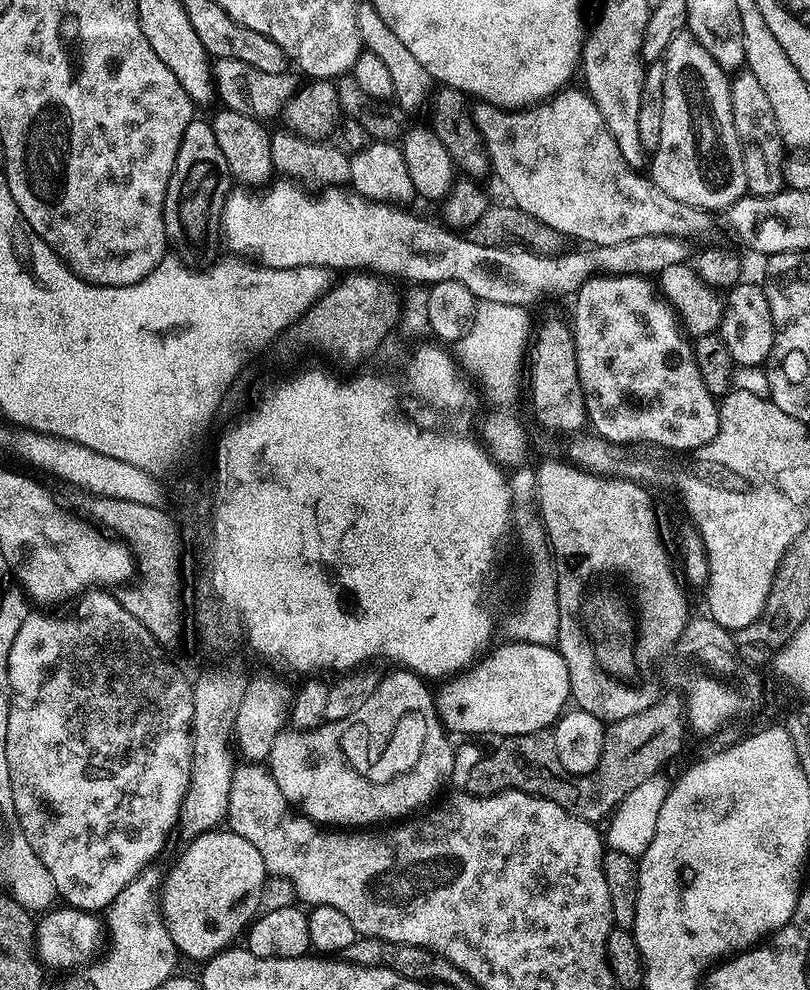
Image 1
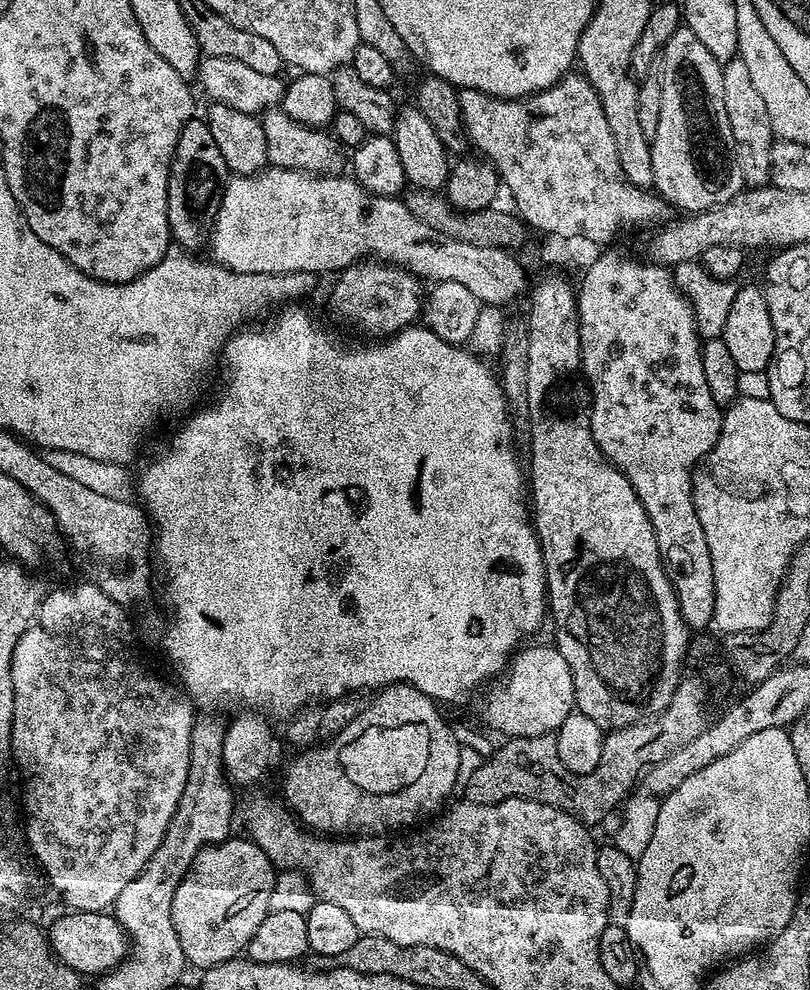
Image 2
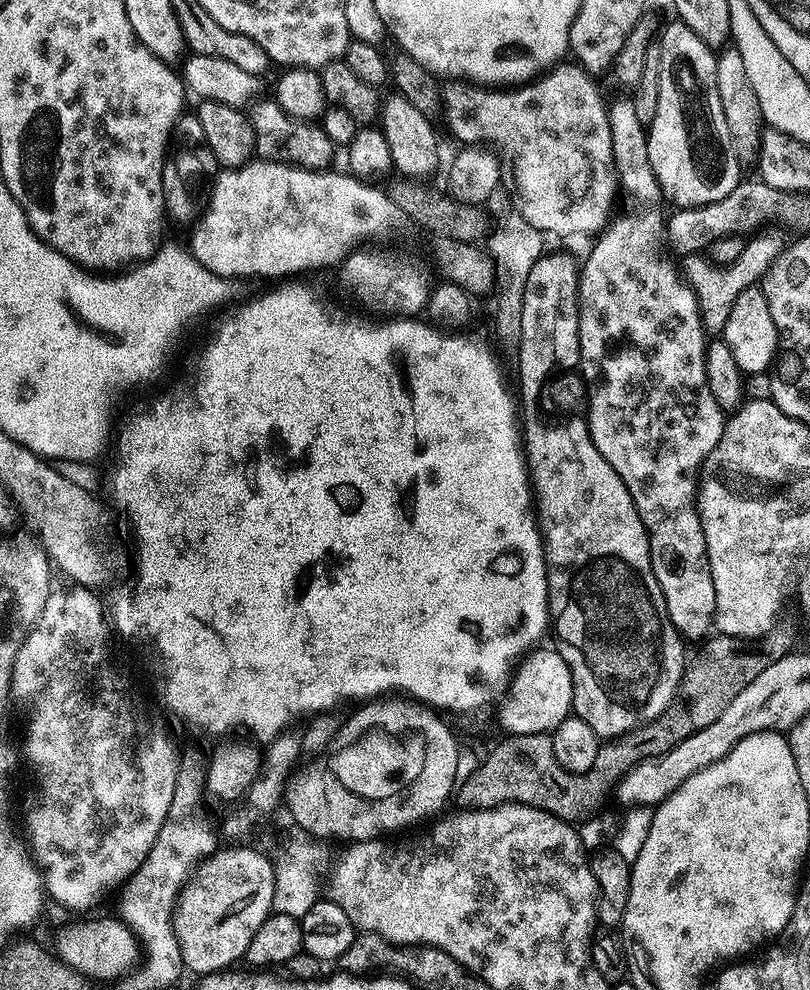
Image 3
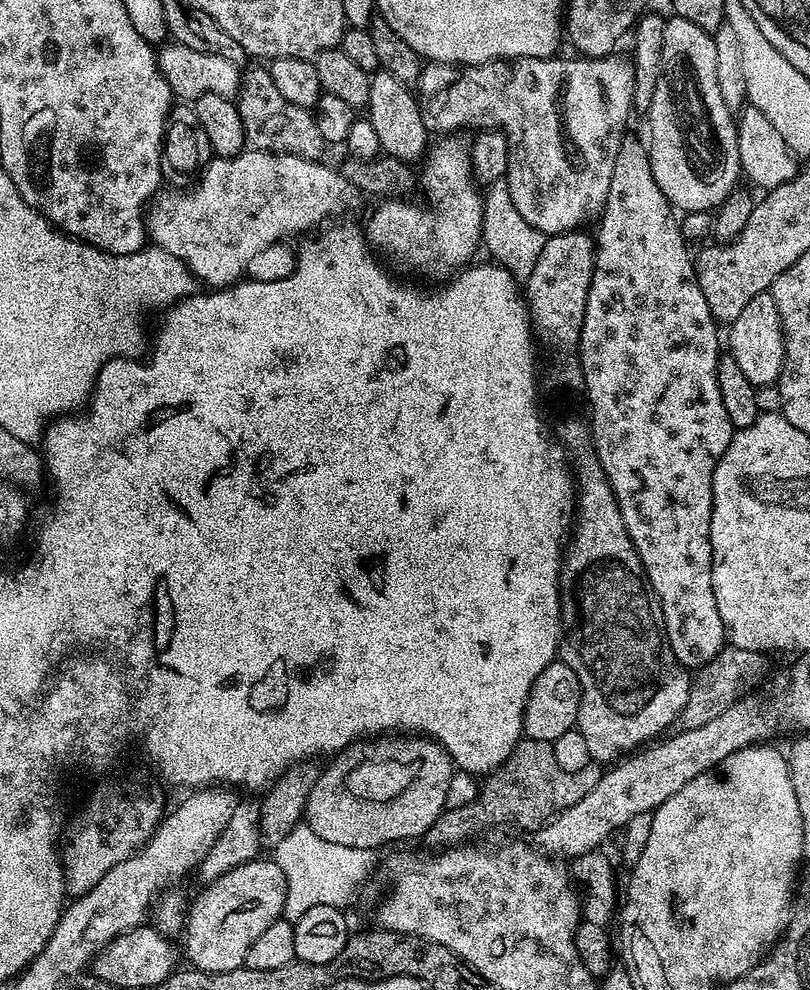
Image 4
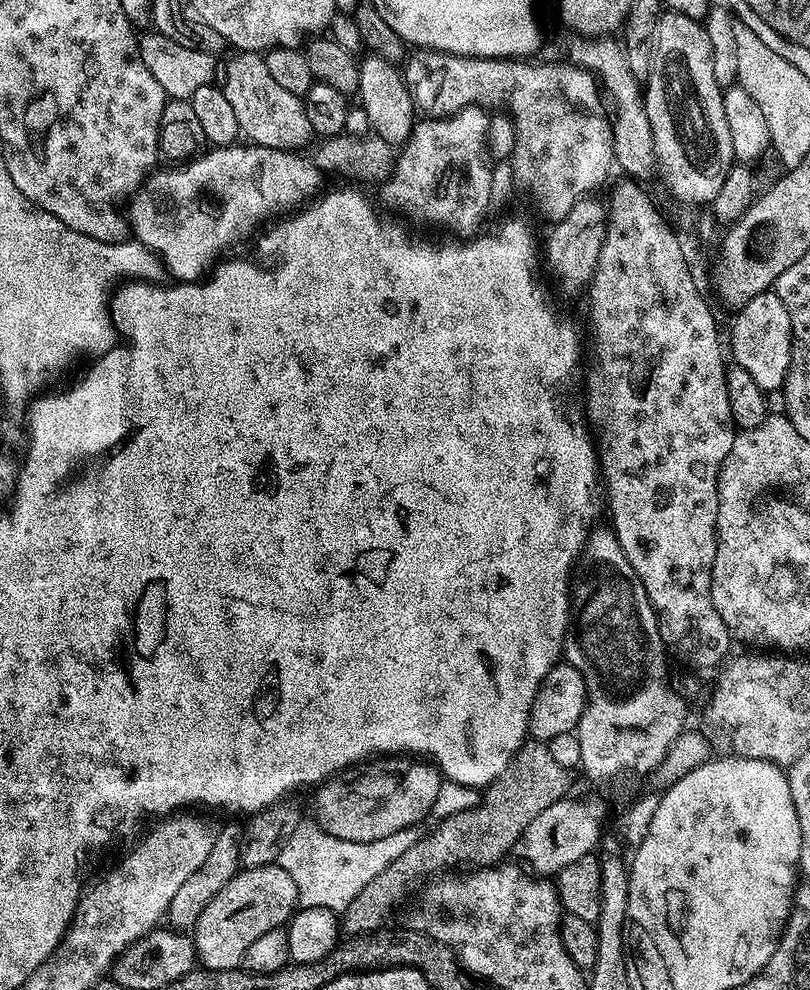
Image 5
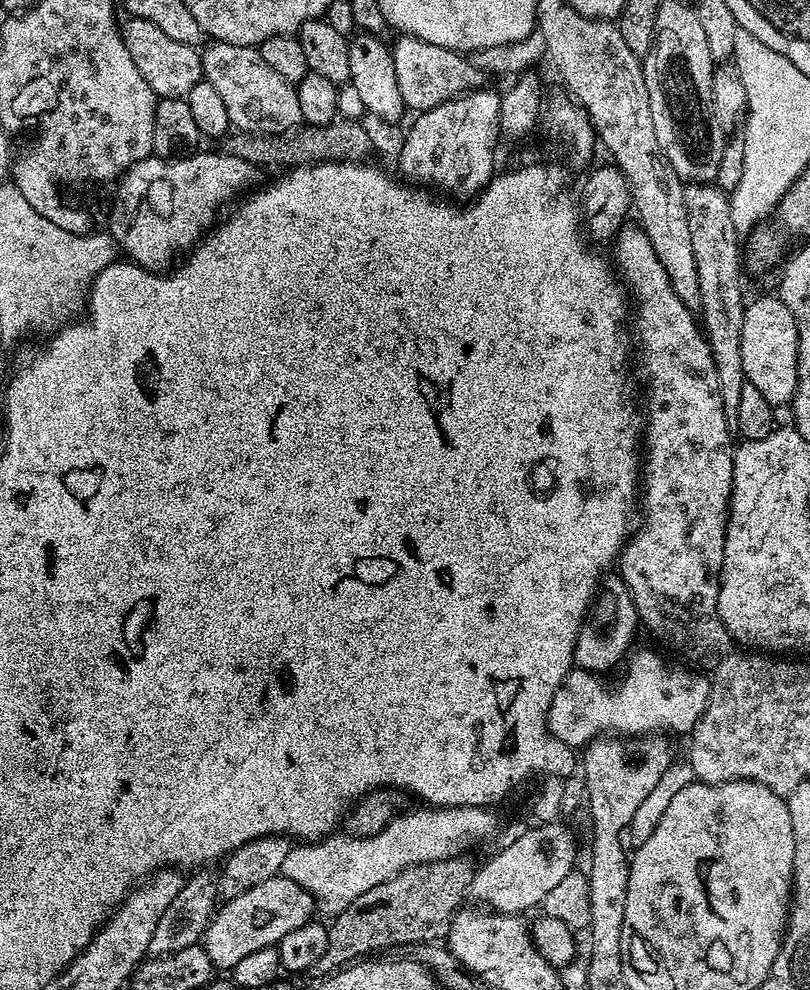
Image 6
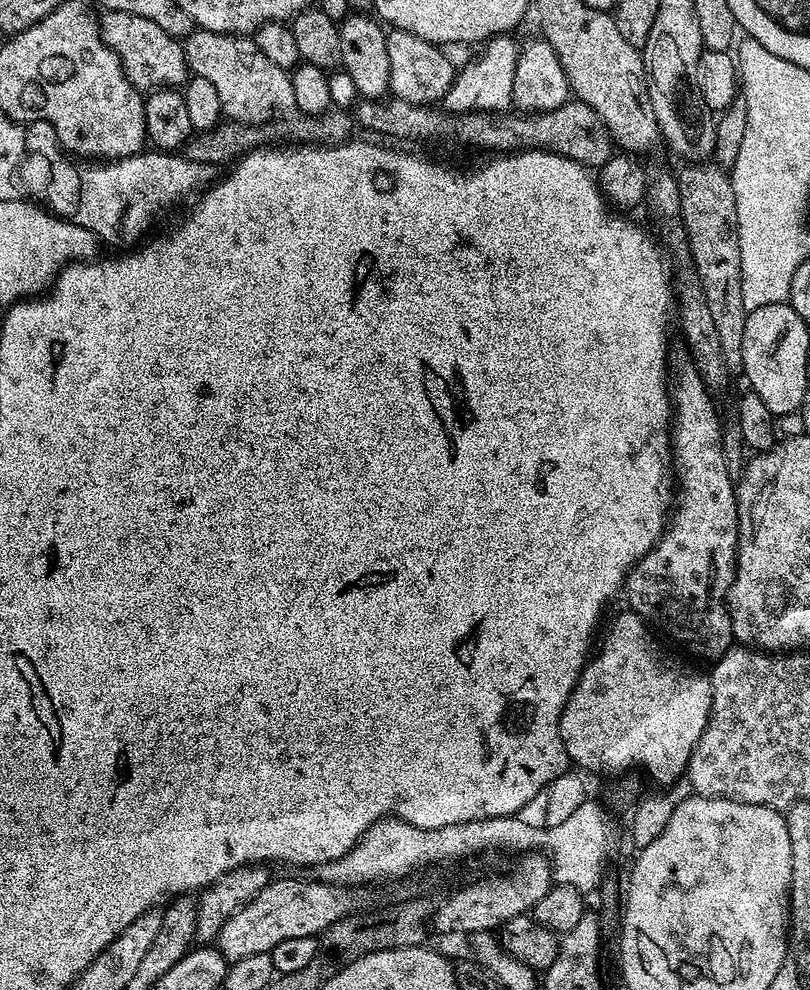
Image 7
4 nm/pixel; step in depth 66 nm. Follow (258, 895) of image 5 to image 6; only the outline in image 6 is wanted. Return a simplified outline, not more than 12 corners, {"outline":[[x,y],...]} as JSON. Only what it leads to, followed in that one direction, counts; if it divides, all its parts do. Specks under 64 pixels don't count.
{"outline":[[282,874],[225,899],[202,941],[213,969],[306,926],[316,899]]}

